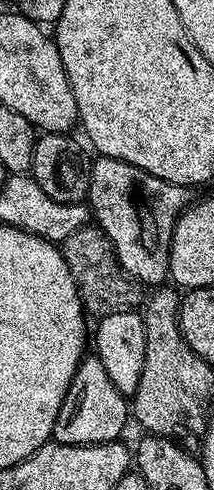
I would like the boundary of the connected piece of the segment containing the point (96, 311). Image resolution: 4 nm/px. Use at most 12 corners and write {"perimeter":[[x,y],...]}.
{"perimeter":[[89,225],[60,248],[87,314],[135,310],[143,288]]}

